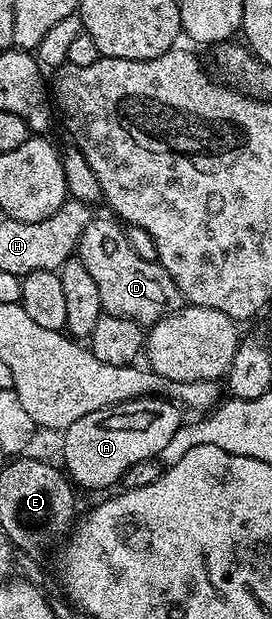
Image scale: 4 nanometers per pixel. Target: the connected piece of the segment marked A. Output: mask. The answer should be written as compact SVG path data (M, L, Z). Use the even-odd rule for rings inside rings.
M158 396L134 398L117 406L81 416L64 433L61 462L72 483L87 490L103 490L118 483L127 469L138 461L158 458L161 448L169 444L173 432L181 425L180 407Z

